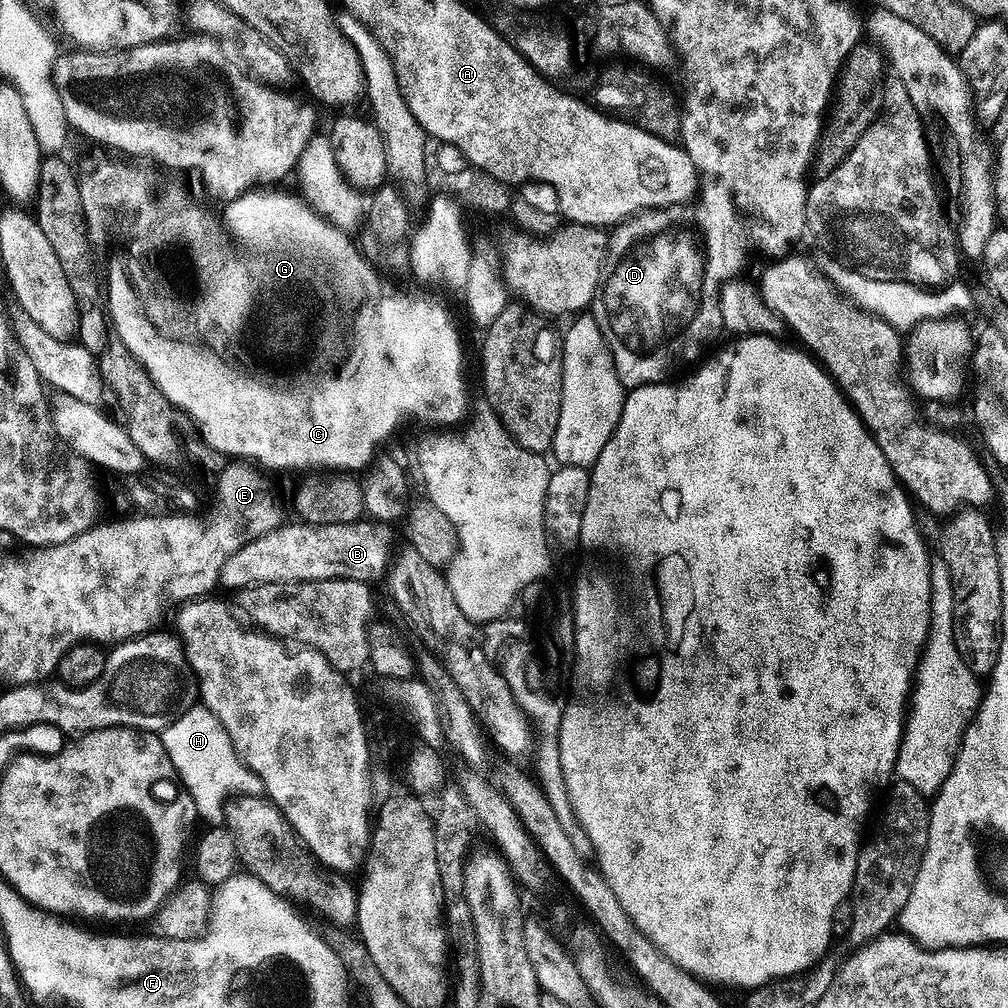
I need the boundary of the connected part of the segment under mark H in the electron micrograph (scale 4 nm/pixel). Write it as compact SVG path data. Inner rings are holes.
M193 706L185 710L174 722L170 722L159 733L160 741L164 743L165 754L173 764L173 770L182 785L183 791L192 795L192 804L196 812L205 820L205 825L220 826L224 822L224 801L233 794L237 796L264 796L264 784L259 776L244 763L236 753L236 747L228 748L230 734L226 730L220 732L223 726L218 718L206 707Z

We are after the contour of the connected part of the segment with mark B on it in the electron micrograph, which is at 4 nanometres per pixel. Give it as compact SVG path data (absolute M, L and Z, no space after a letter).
M371 521L354 524L305 524L283 522L220 562L218 584L222 589L251 588L253 584L303 584L318 580L363 580L385 575L390 551Z

